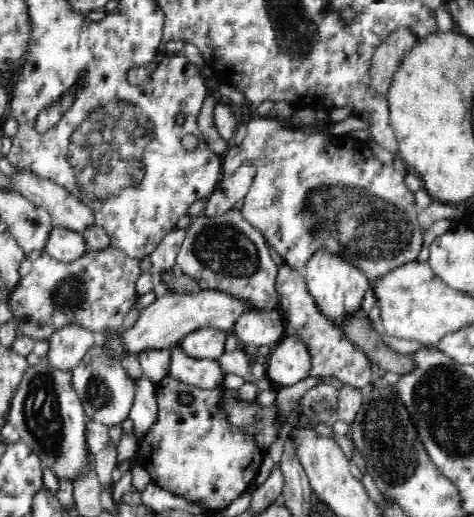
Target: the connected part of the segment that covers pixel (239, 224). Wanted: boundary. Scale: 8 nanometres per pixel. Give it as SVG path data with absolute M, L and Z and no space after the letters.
M231 208L219 215L194 216L184 230L185 240L177 264L184 274L198 281L201 290L248 299L257 309L278 308L279 296L275 288L279 267L266 246L264 232L245 219L241 210Z

